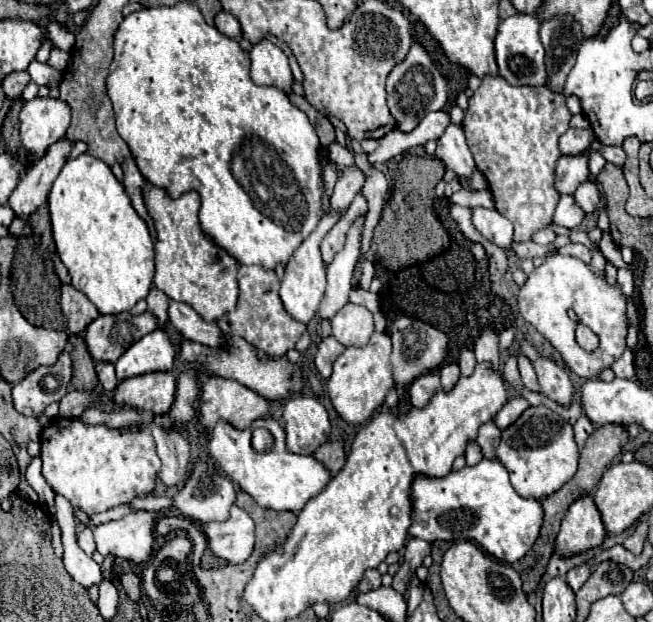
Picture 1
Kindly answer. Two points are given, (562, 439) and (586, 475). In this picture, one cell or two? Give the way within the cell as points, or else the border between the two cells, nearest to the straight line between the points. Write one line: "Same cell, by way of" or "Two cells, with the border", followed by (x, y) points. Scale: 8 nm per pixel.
Two cells, with the border (541, 502), (546, 497), (556, 493), (558, 489), (561, 489), (576, 474), (579, 463), (579, 450)

